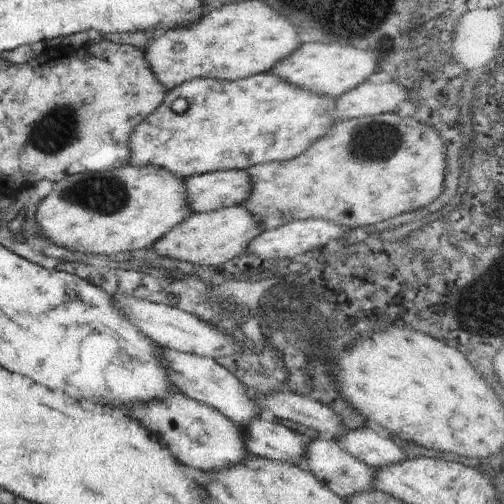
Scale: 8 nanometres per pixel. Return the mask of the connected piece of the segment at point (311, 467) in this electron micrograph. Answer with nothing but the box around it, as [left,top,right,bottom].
[298,437,375,499]

